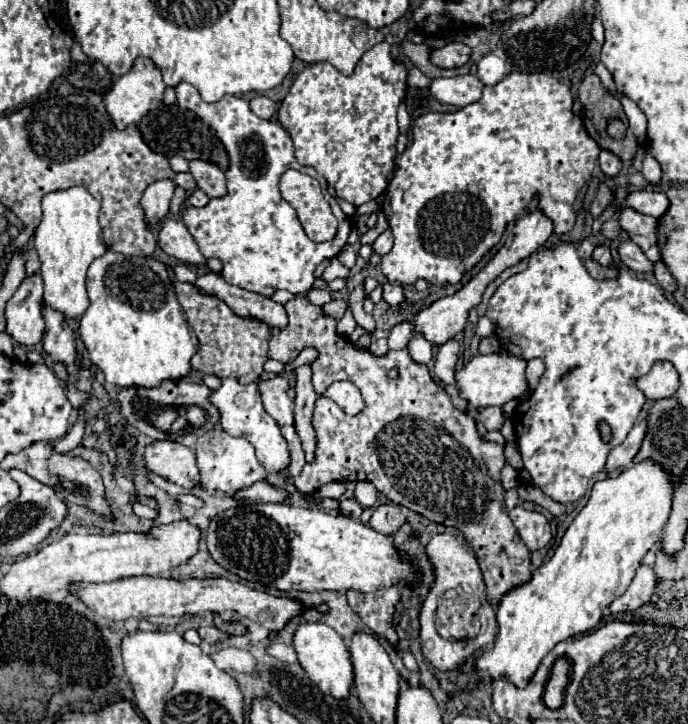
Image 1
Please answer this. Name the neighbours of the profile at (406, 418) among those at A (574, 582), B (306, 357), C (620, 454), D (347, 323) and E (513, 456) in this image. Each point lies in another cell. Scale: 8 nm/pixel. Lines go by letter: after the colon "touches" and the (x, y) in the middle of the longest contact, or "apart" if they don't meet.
A: touches (514, 587)
B: touches (300, 353)
C: apart
D: touches (338, 331)
E: touches (504, 455)

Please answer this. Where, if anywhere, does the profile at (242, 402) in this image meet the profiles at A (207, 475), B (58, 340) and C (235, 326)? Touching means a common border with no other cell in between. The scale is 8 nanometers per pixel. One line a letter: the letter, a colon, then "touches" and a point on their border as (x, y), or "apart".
A: touches (249, 443)
B: apart
C: touches (239, 381)

